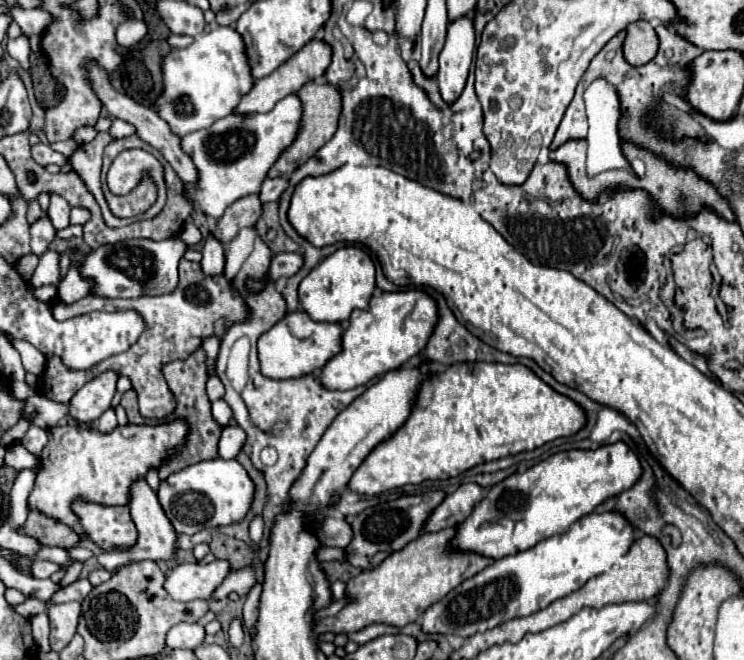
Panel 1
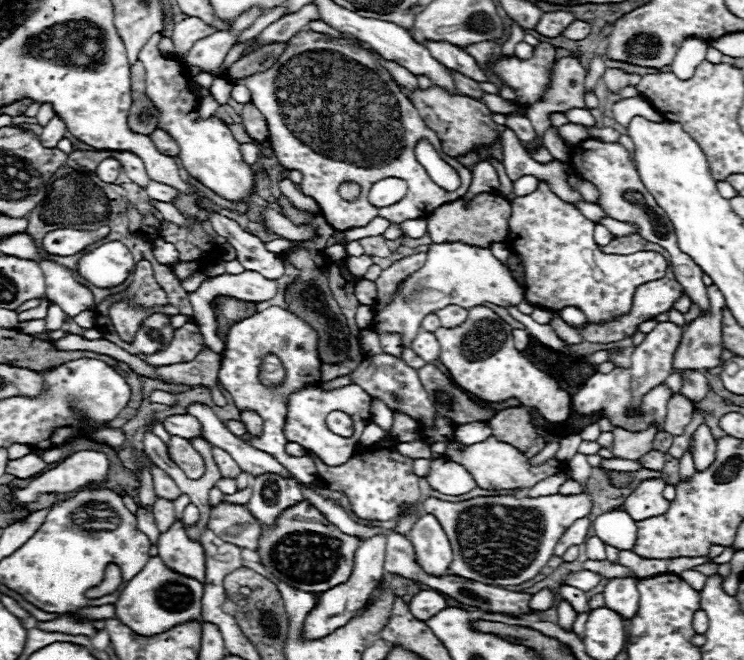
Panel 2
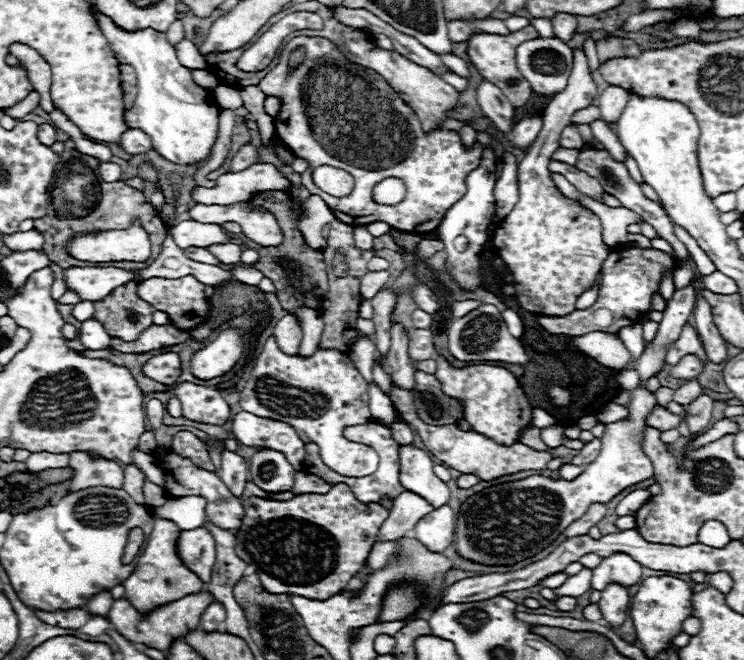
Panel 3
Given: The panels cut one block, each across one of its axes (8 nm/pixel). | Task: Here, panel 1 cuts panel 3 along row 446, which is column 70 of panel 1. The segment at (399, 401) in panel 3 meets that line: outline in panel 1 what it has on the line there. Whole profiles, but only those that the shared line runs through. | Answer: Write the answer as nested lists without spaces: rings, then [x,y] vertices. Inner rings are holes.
[[[184,420],[160,426],[118,426],[116,430],[102,434],[88,426],[68,424],[48,430],[48,444],[40,456],[40,470],[36,474],[34,488],[28,496],[28,508],[38,510],[74,530],[80,540],[86,540],[86,532],[72,512],[74,500],[84,500],[102,506],[128,504],[128,490],[136,478],[144,478],[148,468],[158,468],[164,456],[176,452],[188,434]]]

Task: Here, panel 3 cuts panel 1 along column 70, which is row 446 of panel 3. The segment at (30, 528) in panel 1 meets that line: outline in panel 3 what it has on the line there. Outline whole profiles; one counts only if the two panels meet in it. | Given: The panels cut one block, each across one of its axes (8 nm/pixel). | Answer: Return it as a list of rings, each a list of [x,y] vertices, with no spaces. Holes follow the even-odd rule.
[[[528,426],[528,428],[522,432],[520,442],[522,442],[522,444],[528,444],[530,448],[536,448],[536,450],[548,450],[548,446],[542,442],[540,430],[538,430],[536,426]]]

